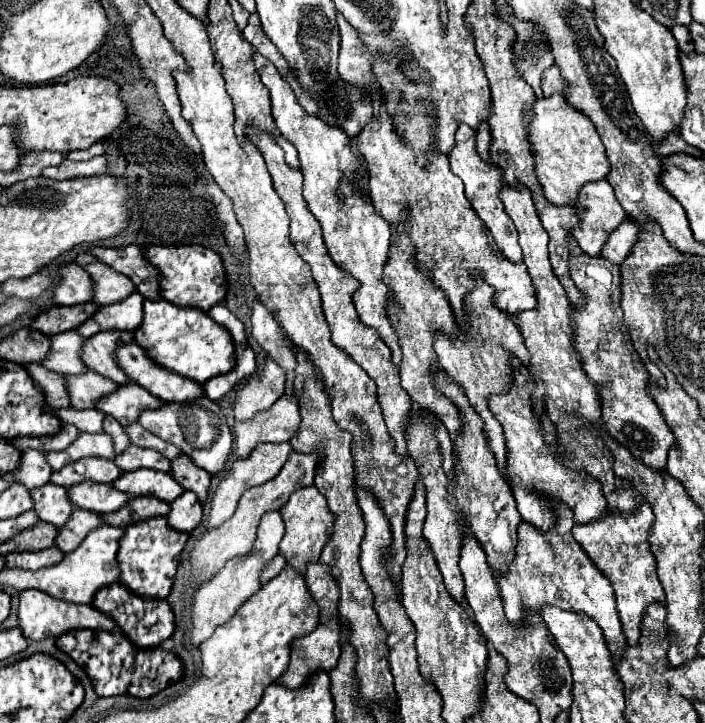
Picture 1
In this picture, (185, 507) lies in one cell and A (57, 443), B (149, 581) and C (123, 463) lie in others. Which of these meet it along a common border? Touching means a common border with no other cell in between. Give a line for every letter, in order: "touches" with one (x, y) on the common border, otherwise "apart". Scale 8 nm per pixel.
A: apart
B: touches (173, 528)
C: apart

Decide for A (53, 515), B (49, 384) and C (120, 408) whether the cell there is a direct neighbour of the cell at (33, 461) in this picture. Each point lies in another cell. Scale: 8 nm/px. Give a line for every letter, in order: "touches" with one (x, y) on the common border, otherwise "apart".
A: touches (39, 486)
B: apart
C: apart

